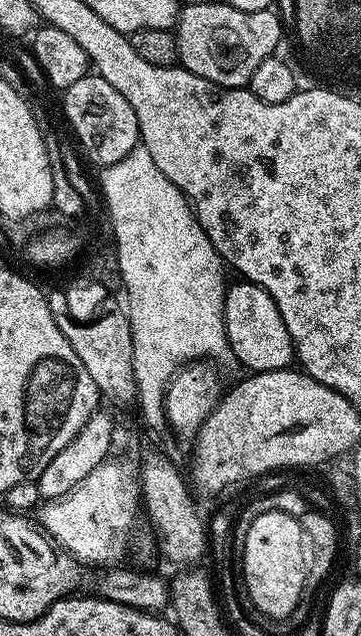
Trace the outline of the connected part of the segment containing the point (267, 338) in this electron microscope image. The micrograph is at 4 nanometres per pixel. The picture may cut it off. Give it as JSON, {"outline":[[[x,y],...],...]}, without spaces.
{"outline":[[[239,279],[238,284],[231,283],[226,290],[224,302],[224,326],[230,343],[230,356],[238,359],[251,373],[267,372],[289,368],[295,363],[294,343],[280,318],[276,302],[260,286],[249,280]]]}

